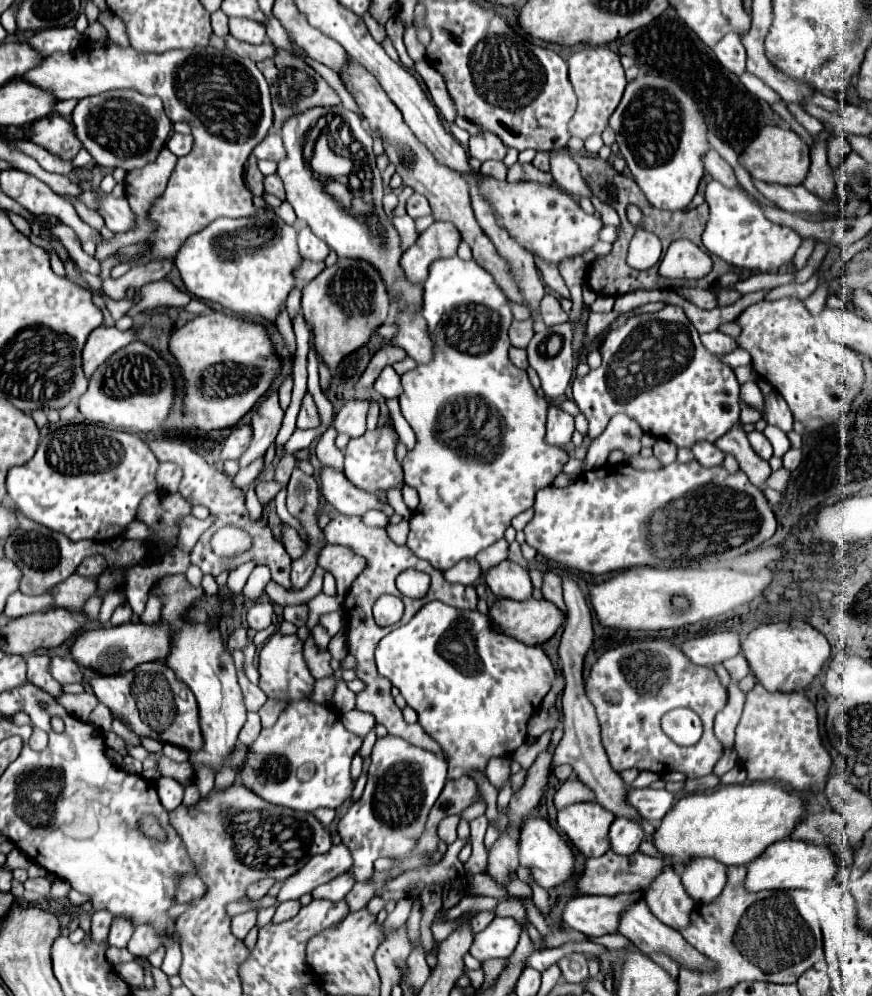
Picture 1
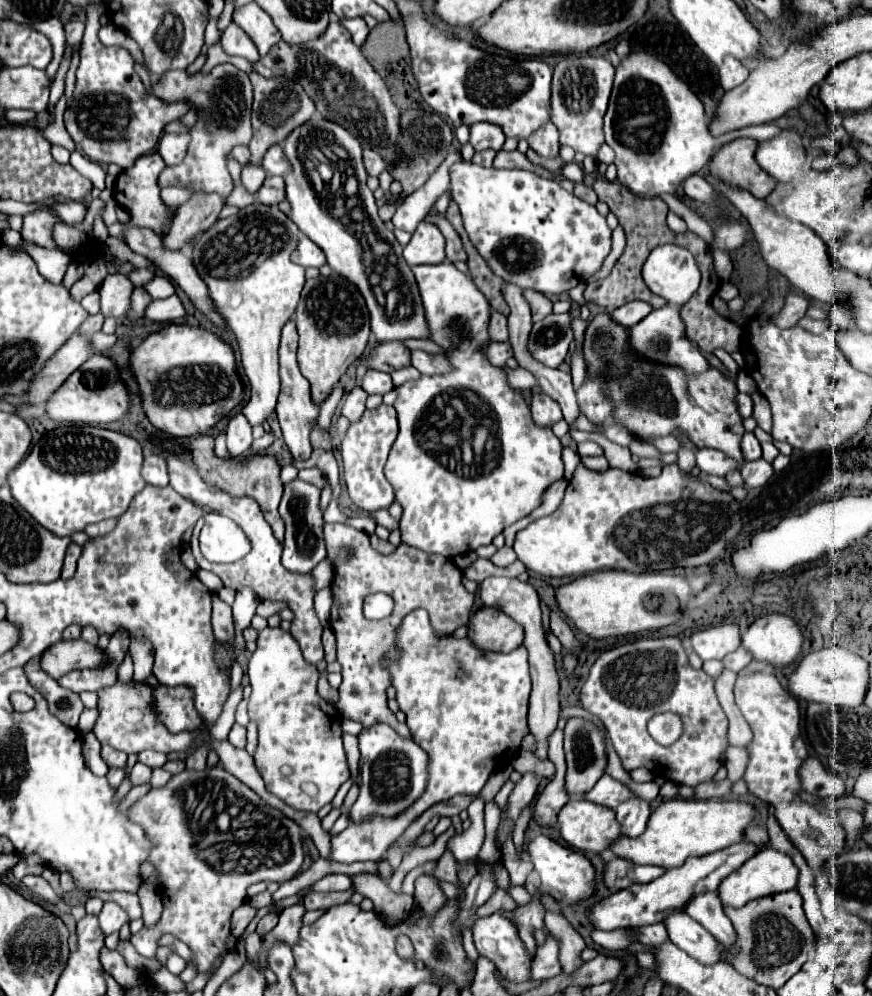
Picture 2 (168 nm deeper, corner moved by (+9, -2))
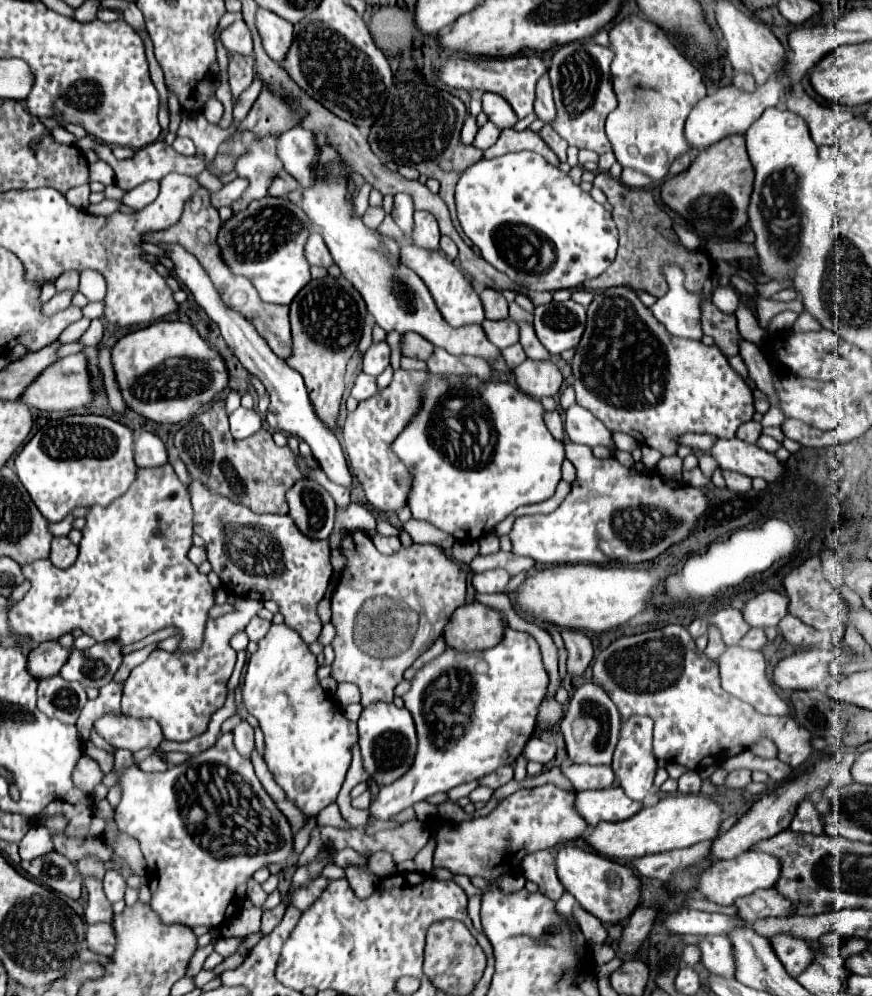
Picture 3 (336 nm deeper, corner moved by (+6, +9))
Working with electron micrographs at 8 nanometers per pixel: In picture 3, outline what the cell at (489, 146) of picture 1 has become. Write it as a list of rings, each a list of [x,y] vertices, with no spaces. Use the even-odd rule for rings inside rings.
[[[485,95],[481,101],[483,101],[483,113],[499,129],[509,129],[517,123],[517,115],[513,113],[511,105],[505,99],[501,99],[497,95]]]

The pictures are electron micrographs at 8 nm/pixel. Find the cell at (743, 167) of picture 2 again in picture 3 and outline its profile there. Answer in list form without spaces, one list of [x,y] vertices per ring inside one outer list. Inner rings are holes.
[[[731,135],[731,137],[717,141],[717,145],[711,145],[699,151],[697,159],[685,173],[679,173],[673,179],[667,179],[661,187],[661,199],[665,205],[677,211],[685,219],[685,223],[693,227],[695,231],[705,233],[709,237],[725,237],[747,223],[747,207],[749,207],[751,193],[753,193],[753,181],[755,181],[755,171],[745,149],[745,137]]]

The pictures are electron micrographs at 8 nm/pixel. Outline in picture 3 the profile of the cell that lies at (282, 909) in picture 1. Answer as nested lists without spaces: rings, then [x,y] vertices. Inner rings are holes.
[[[277,905],[269,911],[263,911],[263,917],[261,917],[261,931],[267,935],[279,921],[281,917],[285,915],[285,905]]]

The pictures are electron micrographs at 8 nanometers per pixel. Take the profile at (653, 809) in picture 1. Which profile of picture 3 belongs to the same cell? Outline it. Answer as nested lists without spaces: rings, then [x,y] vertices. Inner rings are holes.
[[[563,765],[561,767],[563,775],[573,783],[577,791],[587,791],[587,789],[607,789],[613,787],[615,783],[615,773],[611,765]]]

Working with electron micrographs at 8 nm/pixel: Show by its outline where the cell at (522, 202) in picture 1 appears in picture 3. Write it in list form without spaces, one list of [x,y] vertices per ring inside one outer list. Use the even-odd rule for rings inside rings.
[[[505,153],[495,159],[477,161],[461,175],[455,189],[455,201],[459,223],[473,245],[479,247],[483,259],[521,287],[551,293],[579,287],[601,275],[617,255],[619,233],[611,213],[575,185],[569,175],[537,153]]]

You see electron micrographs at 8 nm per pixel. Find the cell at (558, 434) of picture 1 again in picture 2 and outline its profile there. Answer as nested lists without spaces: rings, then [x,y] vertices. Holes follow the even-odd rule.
[[[532,392],[532,402],[530,402],[532,418],[538,426],[552,426],[554,422],[562,420],[562,410],[558,408],[556,400],[550,400],[544,392]]]

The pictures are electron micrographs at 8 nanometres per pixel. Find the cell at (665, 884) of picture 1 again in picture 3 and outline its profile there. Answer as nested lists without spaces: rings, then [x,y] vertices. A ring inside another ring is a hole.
[[[701,935],[697,947],[701,949],[701,963],[711,973],[733,977],[733,949],[725,935]]]

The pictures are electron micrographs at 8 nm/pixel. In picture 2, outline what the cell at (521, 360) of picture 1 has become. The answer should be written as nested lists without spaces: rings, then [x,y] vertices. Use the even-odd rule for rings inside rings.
[[[490,342],[490,344],[486,346],[486,358],[488,358],[490,364],[494,364],[494,366],[504,366],[510,356],[512,356],[512,346],[510,346],[510,342],[502,342],[502,344]]]

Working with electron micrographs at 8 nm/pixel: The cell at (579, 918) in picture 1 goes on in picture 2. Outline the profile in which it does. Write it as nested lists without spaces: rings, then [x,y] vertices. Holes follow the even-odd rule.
[[[744,840],[742,844],[732,844],[730,848],[724,848],[722,852],[714,852],[710,856],[702,856],[702,860],[686,860],[686,864],[682,868],[666,870],[666,874],[656,878],[654,882],[634,884],[634,886],[630,886],[626,890],[618,890],[610,898],[606,898],[600,904],[596,904],[590,910],[588,918],[594,924],[594,928],[598,928],[598,930],[638,928],[638,926],[658,924],[658,922],[662,922],[662,916],[666,916],[666,912],[678,912],[678,908],[686,910],[686,904],[694,896],[698,896],[698,892],[716,890],[718,884],[728,874],[738,870],[748,858],[758,854],[758,850],[762,850],[762,848],[764,846],[760,846],[760,844]]]

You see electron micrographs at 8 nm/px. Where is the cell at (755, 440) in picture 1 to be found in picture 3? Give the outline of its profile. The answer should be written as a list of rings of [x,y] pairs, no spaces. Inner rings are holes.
[[[747,421],[747,423],[743,423],[739,429],[737,429],[737,437],[741,439],[741,441],[747,441],[747,443],[757,443],[757,439],[759,439],[759,435],[761,435],[761,423],[757,423],[757,421]]]

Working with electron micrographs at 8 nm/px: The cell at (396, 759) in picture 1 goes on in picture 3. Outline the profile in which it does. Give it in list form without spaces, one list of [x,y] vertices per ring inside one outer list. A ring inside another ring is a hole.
[[[373,703],[363,709],[357,725],[363,767],[377,783],[377,787],[391,785],[411,769],[417,753],[417,731],[413,717],[407,709],[399,709],[393,703]]]

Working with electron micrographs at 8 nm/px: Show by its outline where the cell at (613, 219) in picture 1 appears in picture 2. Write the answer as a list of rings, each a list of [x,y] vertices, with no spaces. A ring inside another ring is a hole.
[[[576,184],[574,194],[576,194],[578,198],[582,198],[584,202],[590,202],[590,204],[596,204],[596,202],[598,202],[598,198],[596,198],[594,190],[592,190],[590,186],[586,186],[586,184]]]

